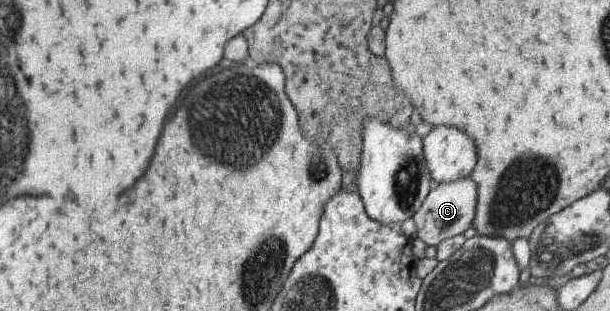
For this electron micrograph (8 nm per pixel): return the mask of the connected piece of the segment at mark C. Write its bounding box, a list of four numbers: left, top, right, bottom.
[412,176,476,247]

